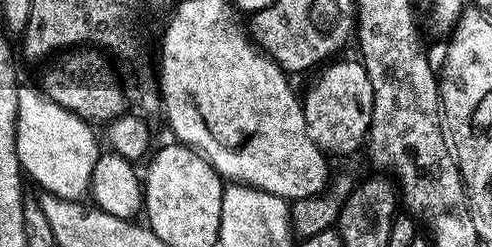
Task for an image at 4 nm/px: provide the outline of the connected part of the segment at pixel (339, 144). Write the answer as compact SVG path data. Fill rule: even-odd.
M360 60L341 61L330 65L328 64L321 69L324 70L316 83L310 87L306 95L303 95L302 107L304 109L304 121L311 141L316 143L317 147L325 154L333 157L333 155L349 155L355 152L360 145L362 148L369 132L374 90L371 86L371 79Z

